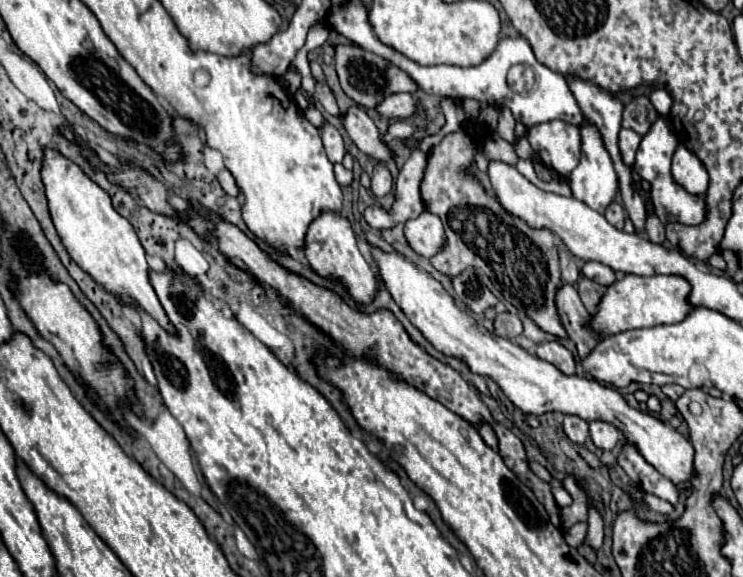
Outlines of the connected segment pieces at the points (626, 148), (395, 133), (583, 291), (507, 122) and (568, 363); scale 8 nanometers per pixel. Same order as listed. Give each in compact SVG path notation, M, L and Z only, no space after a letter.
M620 129L620 135L618 135L618 147L620 147L620 155L622 155L622 161L632 167L634 165L634 155L636 155L636 149L638 149L638 143L642 141L642 137L636 133L636 131L630 131L630 129Z
M399 120L389 126L387 133L382 136L382 141L389 144L392 139L407 138L412 135L416 129L418 129L418 127Z
M582 277L578 281L576 289L578 289L578 295L580 295L584 307L590 311L590 315L596 315L598 313L598 303L600 303L600 297L602 297L604 289L598 283L594 283L594 281L586 279L586 277Z
M502 107L502 109L500 109L500 117L498 117L496 133L498 133L502 139L506 139L508 143L516 143L516 131L514 131L514 127L516 127L516 121L514 121L510 109Z
M548 341L548 343L540 343L536 349L536 355L552 365L556 365L562 373L566 375L574 375L576 371L576 361L572 351L568 351L562 343L558 341Z

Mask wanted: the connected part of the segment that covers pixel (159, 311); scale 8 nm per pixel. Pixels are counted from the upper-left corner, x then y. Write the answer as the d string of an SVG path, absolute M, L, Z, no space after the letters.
M54 151L46 155L42 181L46 185L52 221L70 257L108 293L120 297L120 301L126 305L138 305L150 317L154 317L168 333L176 333L150 283L150 269L144 247L140 245L128 219L114 211L106 191L102 191L92 179L88 179L76 163L62 159L62 155L54 155Z

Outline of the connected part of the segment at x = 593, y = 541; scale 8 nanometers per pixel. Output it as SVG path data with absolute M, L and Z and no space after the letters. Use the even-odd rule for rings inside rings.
M591 499L592 507L589 509L588 531L584 545L592 547L592 549L600 549L602 547L602 539L604 539L604 527L602 527L602 517L598 515L598 511L594 507L595 500Z

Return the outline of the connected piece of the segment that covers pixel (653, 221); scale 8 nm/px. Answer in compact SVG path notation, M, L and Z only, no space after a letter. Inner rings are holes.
M648 215L646 221L646 235L652 243L664 243L664 223L656 215Z

